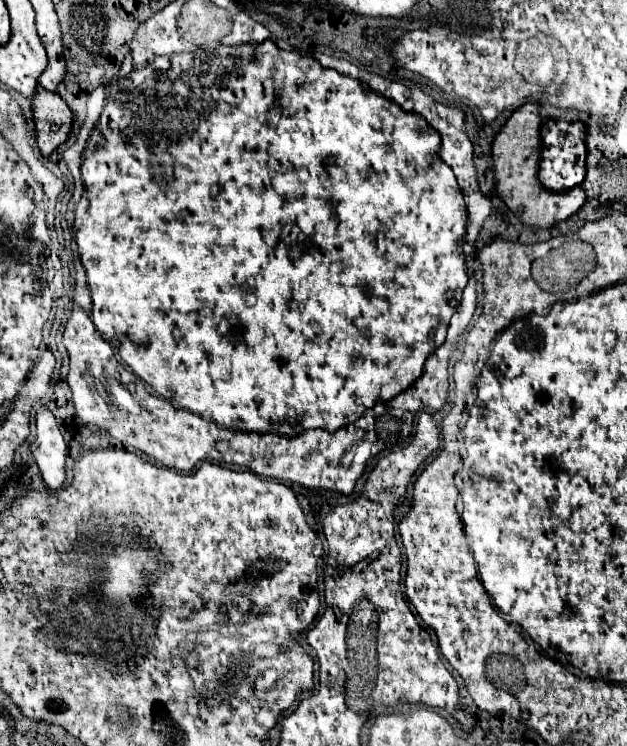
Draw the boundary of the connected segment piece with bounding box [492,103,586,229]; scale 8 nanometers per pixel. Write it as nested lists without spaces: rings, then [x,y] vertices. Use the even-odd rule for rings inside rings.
[[[526,103],[506,121],[502,131],[492,143],[492,171],[496,179],[496,191],[508,209],[524,223],[536,229],[548,229],[558,221],[574,215],[586,201],[582,187],[570,191],[552,193],[546,191],[538,181],[538,163],[540,163],[540,105]]]

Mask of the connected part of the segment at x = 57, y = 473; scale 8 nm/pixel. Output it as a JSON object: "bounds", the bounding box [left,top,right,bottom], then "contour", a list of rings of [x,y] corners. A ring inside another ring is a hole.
{"bounds":[32,407,66,491],"contour":[[[40,407],[36,413],[36,441],[32,443],[32,455],[40,467],[44,483],[50,491],[56,491],[64,483],[64,459],[66,443],[60,435],[54,413],[48,407]]]}

